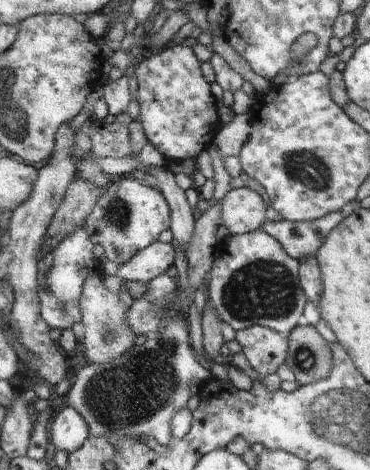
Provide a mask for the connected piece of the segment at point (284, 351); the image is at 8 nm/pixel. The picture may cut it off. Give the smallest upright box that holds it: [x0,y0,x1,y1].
[236,325,291,375]

